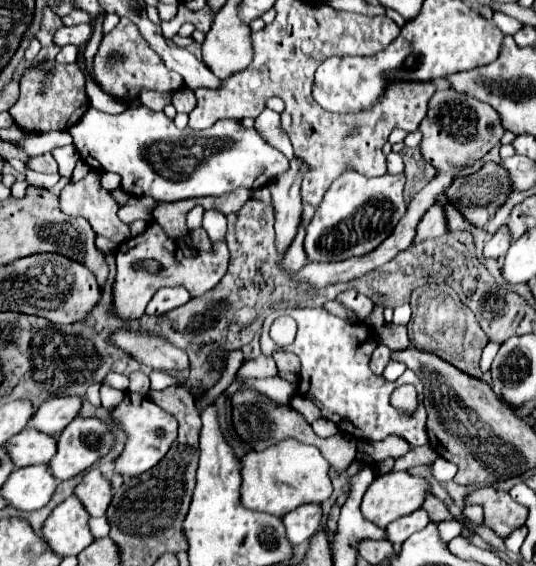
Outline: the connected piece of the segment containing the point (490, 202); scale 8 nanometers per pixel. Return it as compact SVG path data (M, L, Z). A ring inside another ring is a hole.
M457 177L447 189L447 197L453 199L453 205L475 225L485 227L487 219L493 211L505 203L507 193L511 193L511 185L507 181L499 181L495 177Z

